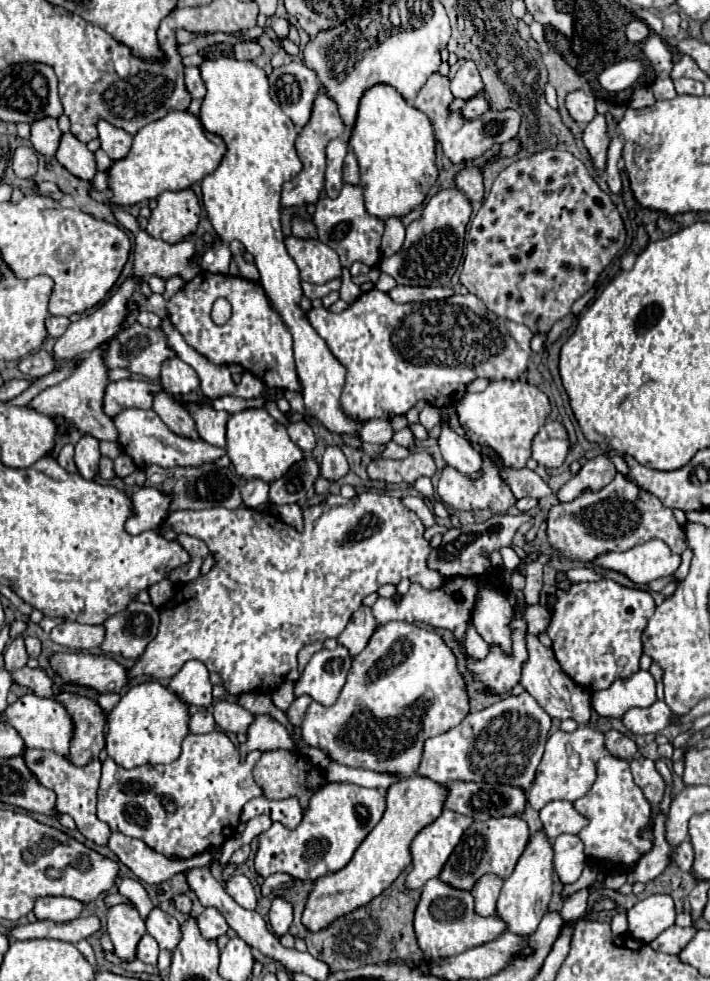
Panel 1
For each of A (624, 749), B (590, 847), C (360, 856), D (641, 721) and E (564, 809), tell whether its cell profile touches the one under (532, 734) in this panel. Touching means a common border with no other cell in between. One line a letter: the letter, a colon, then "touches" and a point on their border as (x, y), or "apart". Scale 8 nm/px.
A: apart
B: apart
C: touches (431, 778)
D: apart
E: apart

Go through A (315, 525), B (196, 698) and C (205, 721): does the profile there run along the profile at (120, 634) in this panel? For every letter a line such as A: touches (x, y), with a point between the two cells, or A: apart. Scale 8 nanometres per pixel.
A: touches (153, 637)
B: apart
C: apart

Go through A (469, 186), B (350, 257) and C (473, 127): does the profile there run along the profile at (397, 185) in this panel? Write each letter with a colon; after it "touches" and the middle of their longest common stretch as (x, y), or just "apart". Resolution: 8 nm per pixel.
A: apart
B: touches (365, 206)
C: touches (427, 118)

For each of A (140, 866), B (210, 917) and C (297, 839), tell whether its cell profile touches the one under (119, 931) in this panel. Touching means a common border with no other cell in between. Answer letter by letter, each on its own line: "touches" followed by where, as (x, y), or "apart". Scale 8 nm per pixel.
A: apart
B: apart
C: apart

